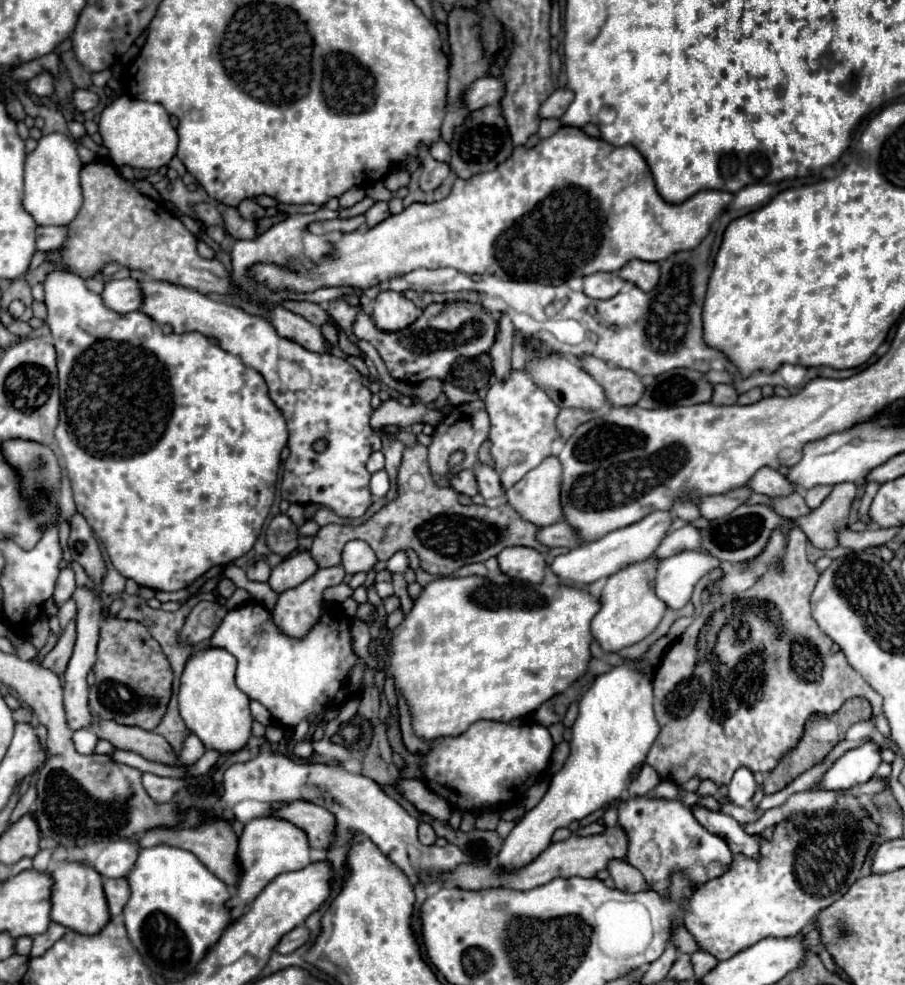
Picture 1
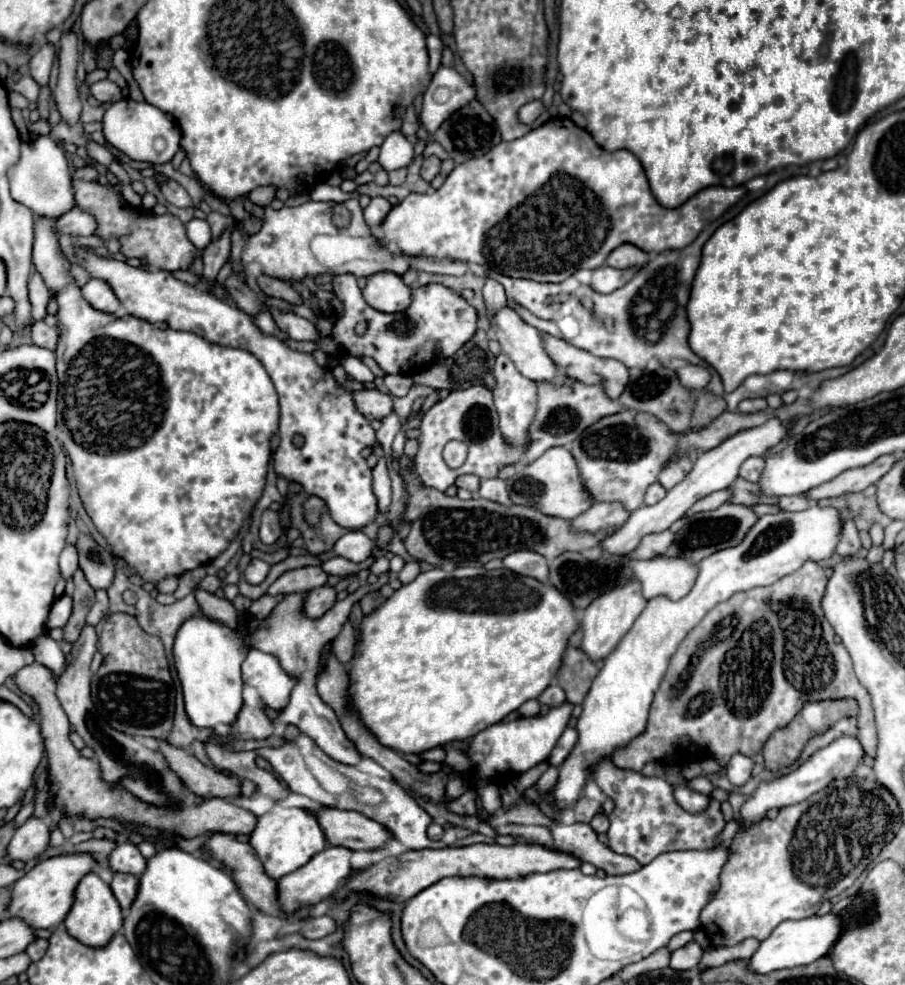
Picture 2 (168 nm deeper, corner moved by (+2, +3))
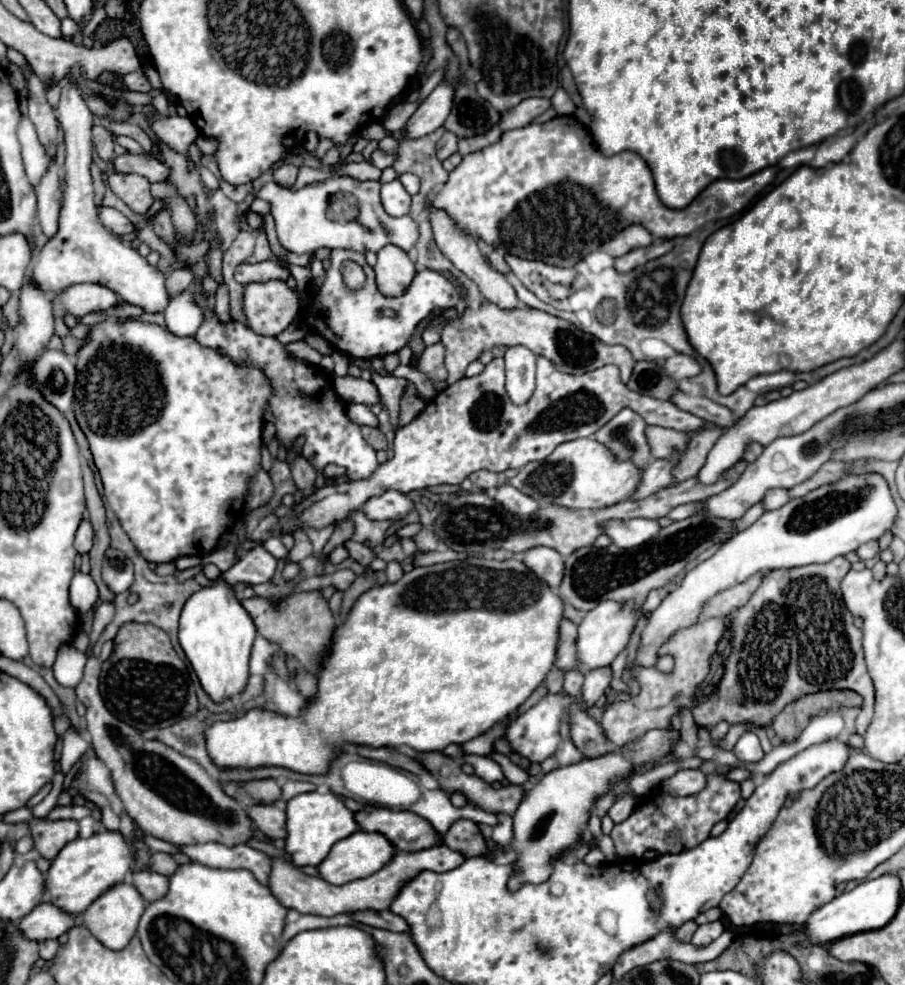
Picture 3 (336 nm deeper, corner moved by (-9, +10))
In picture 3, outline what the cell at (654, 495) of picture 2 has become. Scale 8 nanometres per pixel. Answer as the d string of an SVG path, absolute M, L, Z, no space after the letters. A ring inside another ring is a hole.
M674 452L672 456L662 458L662 460L652 460L652 462L646 466L644 474L642 474L642 480L640 480L638 490L636 490L630 498L632 498L632 500L642 500L642 498L654 494L654 492L660 490L660 488L672 486L674 480L672 480L670 470L672 470L672 466L678 462L678 458L680 458L680 452Z

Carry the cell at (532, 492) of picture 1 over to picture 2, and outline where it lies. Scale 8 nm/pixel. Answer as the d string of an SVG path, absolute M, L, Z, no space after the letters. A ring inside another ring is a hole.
M551 447L533 463L519 467L517 473L507 479L507 489L515 505L535 507L537 511L559 519L573 519L591 507L587 493L583 493L583 485L579 485L579 471L575 469L575 461L565 447Z

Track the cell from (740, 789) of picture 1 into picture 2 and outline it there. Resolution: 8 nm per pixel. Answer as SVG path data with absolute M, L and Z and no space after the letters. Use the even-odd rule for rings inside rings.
M733 755L731 761L727 763L727 779L731 781L731 785L741 787L751 779L751 769L753 769L753 761L745 755Z

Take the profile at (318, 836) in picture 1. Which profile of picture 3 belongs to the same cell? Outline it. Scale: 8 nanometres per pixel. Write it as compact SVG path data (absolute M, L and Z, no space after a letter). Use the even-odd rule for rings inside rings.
M374 808L372 812L356 812L356 822L366 832L384 834L398 850L418 852L442 844L430 822L410 810Z

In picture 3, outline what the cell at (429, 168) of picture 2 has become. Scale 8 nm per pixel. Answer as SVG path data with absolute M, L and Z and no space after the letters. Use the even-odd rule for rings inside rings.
M444 132L444 136L440 138L440 142L438 142L438 158L440 160L446 160L450 154L454 154L456 152L456 144L458 144L458 138L456 138L456 134L452 134L452 132Z

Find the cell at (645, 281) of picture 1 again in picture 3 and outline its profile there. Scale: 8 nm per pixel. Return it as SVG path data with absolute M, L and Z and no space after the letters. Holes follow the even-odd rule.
M630 224L624 230L620 230L616 236L612 236L608 242L604 242L600 248L616 258L638 246L650 246L650 244L652 244L650 232L642 228L642 224Z

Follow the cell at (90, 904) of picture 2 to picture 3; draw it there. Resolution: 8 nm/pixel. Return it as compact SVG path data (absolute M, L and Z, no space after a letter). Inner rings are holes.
M116 884L108 892L104 892L100 898L96 898L90 908L82 914L84 926L110 950L122 950L130 944L130 940L136 934L140 916L146 910L146 900L138 894L138 890L130 884Z

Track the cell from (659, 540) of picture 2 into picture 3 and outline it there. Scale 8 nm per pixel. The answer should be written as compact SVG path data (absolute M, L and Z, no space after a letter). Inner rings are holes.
M632 518L632 520L606 520L600 524L600 528L606 536L610 536L612 544L628 550L654 538L654 534L658 534L660 530L660 524L656 520Z

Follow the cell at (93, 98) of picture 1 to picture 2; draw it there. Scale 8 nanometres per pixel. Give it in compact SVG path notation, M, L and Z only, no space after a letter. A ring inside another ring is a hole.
M105 79L105 81L89 85L89 95L93 95L101 103L113 103L113 101L121 99L121 89L115 83L111 83L109 79Z

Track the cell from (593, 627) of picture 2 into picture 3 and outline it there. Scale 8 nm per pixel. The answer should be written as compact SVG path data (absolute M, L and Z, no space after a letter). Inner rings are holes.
M600 602L594 610L586 612L584 620L578 626L578 638L576 638L576 654L578 654L578 670L582 674L588 674L596 668L610 666L616 654L628 644L630 634L634 630L636 620L644 616L642 612L634 610L632 606L618 606L616 602Z

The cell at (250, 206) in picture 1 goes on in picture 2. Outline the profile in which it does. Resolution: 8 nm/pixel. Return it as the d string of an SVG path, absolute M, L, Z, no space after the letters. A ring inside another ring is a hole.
M259 187L259 189L253 189L247 197L251 199L251 203L255 203L259 207L267 207L275 199L275 189L273 187Z

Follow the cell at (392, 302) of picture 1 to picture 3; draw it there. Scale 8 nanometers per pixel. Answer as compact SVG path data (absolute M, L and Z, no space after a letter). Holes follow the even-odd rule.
M388 244L378 252L378 262L374 266L374 272L382 294L398 296L402 294L402 290L406 290L406 286L410 286L416 274L416 266L402 248Z

